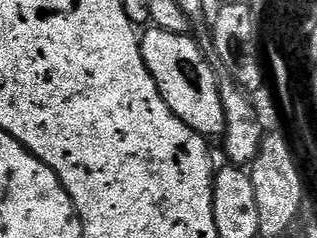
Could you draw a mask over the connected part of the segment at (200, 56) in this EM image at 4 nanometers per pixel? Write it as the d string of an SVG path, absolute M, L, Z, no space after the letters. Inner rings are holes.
M152 26L141 35L140 53L146 62L146 70L150 70L158 86L160 97L164 99L166 106L170 106L172 113L182 122L186 122L186 126L190 126L190 130L194 130L200 136L220 138L224 134L224 107L220 101L218 75L216 76L215 70L212 69L213 61L211 59L208 61L204 57L203 50L190 37L191 35L188 34L170 34L170 30Z

